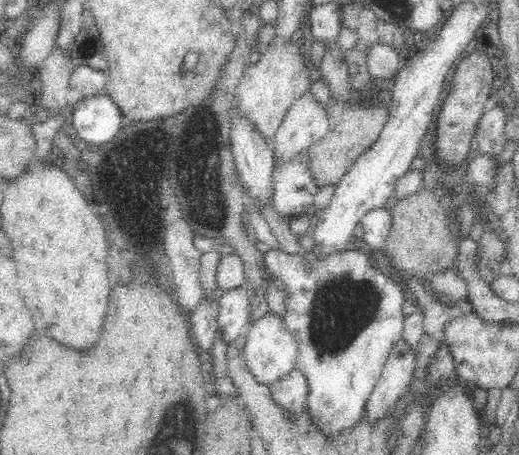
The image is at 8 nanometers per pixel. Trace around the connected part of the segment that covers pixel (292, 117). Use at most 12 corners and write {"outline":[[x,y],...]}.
{"outline":[[309,90],[287,108],[274,155],[308,150],[330,127],[326,105]]}

